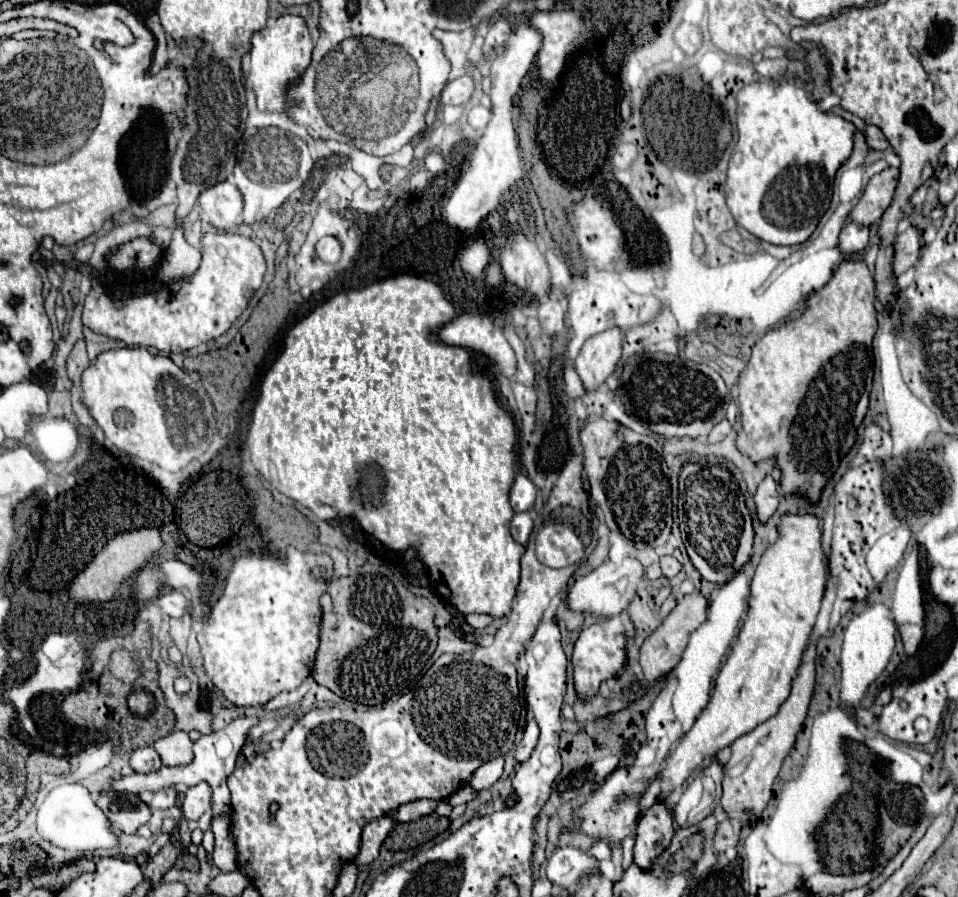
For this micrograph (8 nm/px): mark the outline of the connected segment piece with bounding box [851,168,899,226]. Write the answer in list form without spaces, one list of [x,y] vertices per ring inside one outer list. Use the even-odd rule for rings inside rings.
[[[885,168],[883,172],[875,174],[869,180],[857,206],[851,210],[851,218],[857,224],[865,226],[877,224],[893,200],[897,180],[899,180],[899,168]]]

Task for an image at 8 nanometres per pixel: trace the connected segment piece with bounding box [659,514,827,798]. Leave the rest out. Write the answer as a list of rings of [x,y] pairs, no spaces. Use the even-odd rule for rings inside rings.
[[[785,514],[781,518],[777,540],[767,546],[755,570],[755,576],[751,582],[751,594],[749,594],[749,610],[739,628],[737,640],[733,642],[731,652],[727,654],[727,660],[719,670],[713,696],[707,708],[701,712],[701,716],[693,724],[691,732],[687,732],[679,740],[679,744],[667,758],[665,768],[659,772],[659,776],[663,776],[663,788],[661,788],[659,798],[669,798],[675,786],[683,784],[689,772],[695,770],[705,756],[717,754],[721,748],[729,746],[735,738],[739,738],[741,734],[747,734],[751,728],[755,728],[755,724],[761,724],[763,720],[771,718],[779,710],[779,704],[783,704],[783,700],[789,696],[791,680],[797,674],[803,648],[807,646],[809,634],[815,626],[825,584],[827,584],[827,556],[821,544],[819,518],[815,514]]]

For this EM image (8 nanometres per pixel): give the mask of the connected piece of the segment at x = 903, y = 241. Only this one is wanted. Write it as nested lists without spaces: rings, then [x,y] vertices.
[[[913,224],[907,226],[907,230],[903,230],[897,236],[895,242],[895,276],[899,276],[901,272],[905,272],[907,268],[911,268],[921,252],[923,252],[923,244],[921,244],[921,230]]]

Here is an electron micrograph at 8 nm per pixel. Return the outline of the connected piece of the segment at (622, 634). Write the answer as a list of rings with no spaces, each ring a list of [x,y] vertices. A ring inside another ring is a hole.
[[[621,612],[613,618],[603,618],[591,626],[585,626],[575,642],[571,664],[573,664],[573,684],[575,694],[581,702],[589,702],[599,694],[599,686],[613,678],[627,660],[627,640],[635,638],[635,626],[629,612]]]

